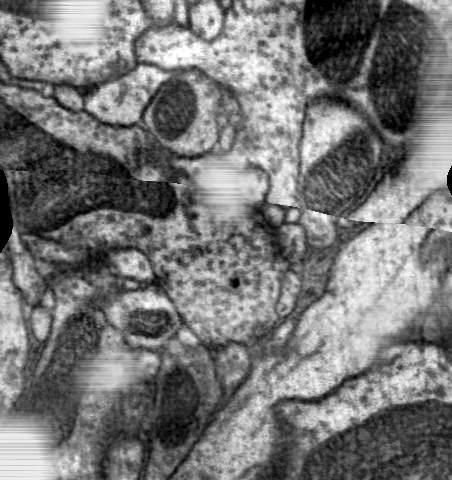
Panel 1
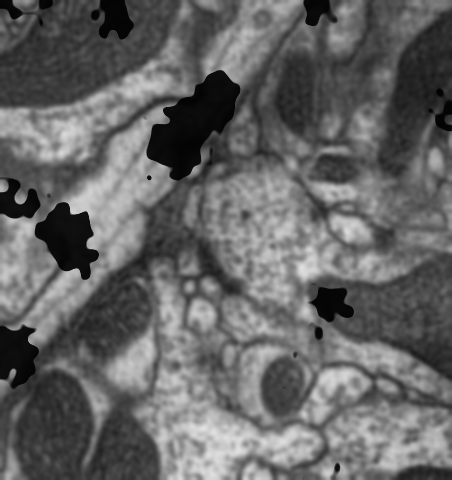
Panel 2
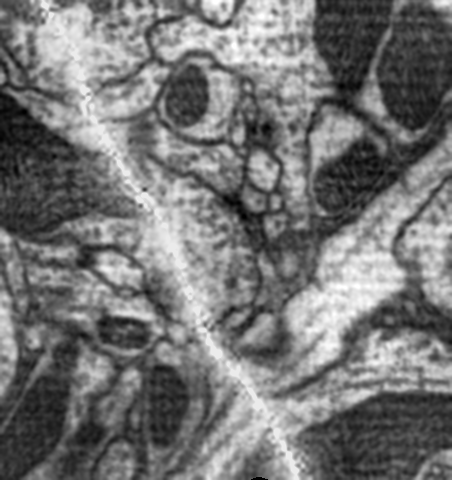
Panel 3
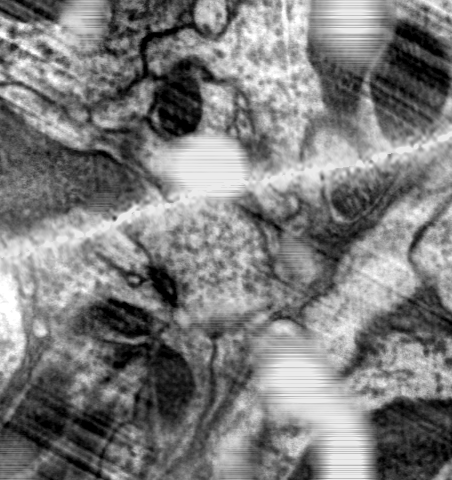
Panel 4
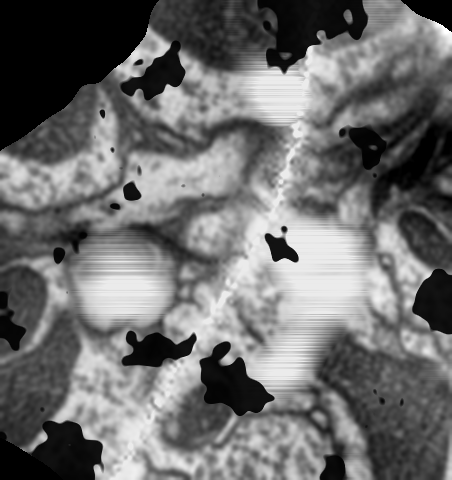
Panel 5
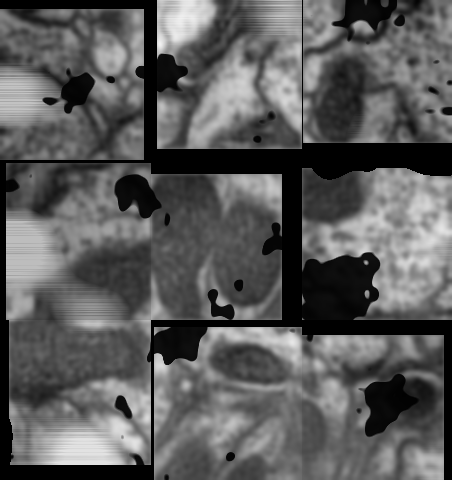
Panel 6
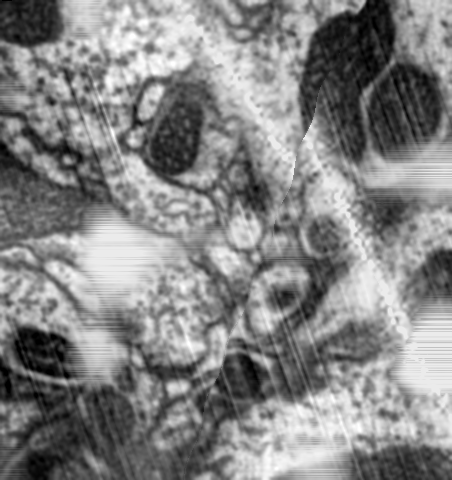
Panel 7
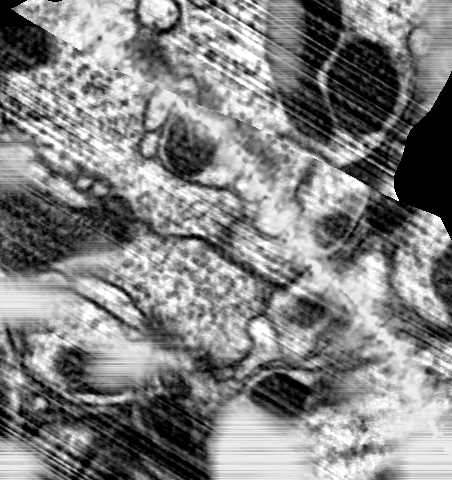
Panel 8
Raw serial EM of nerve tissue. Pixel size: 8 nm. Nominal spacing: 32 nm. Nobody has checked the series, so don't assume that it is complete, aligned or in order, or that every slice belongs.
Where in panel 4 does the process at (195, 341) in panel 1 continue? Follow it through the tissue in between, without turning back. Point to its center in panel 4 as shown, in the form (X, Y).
(181, 317)

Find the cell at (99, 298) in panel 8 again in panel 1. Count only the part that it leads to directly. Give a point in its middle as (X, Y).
(129, 264)

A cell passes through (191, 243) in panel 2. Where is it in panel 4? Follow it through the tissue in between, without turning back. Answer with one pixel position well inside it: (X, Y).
(296, 228)

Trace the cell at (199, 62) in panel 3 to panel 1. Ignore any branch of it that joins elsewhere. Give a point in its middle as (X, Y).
(183, 117)

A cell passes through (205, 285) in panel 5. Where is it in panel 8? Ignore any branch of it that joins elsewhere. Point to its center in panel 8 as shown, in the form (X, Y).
(272, 263)

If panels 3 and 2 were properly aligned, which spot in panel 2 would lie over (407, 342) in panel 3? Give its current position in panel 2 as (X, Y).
(49, 155)

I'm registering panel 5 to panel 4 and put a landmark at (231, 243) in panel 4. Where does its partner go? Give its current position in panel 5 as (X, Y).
(265, 271)

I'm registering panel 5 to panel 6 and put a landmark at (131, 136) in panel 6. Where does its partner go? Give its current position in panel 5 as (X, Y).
(209, 245)

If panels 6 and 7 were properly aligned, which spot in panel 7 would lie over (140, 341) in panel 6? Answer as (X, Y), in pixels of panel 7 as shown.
(110, 202)

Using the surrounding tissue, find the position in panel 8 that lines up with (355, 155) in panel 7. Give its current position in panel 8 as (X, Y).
(322, 133)

